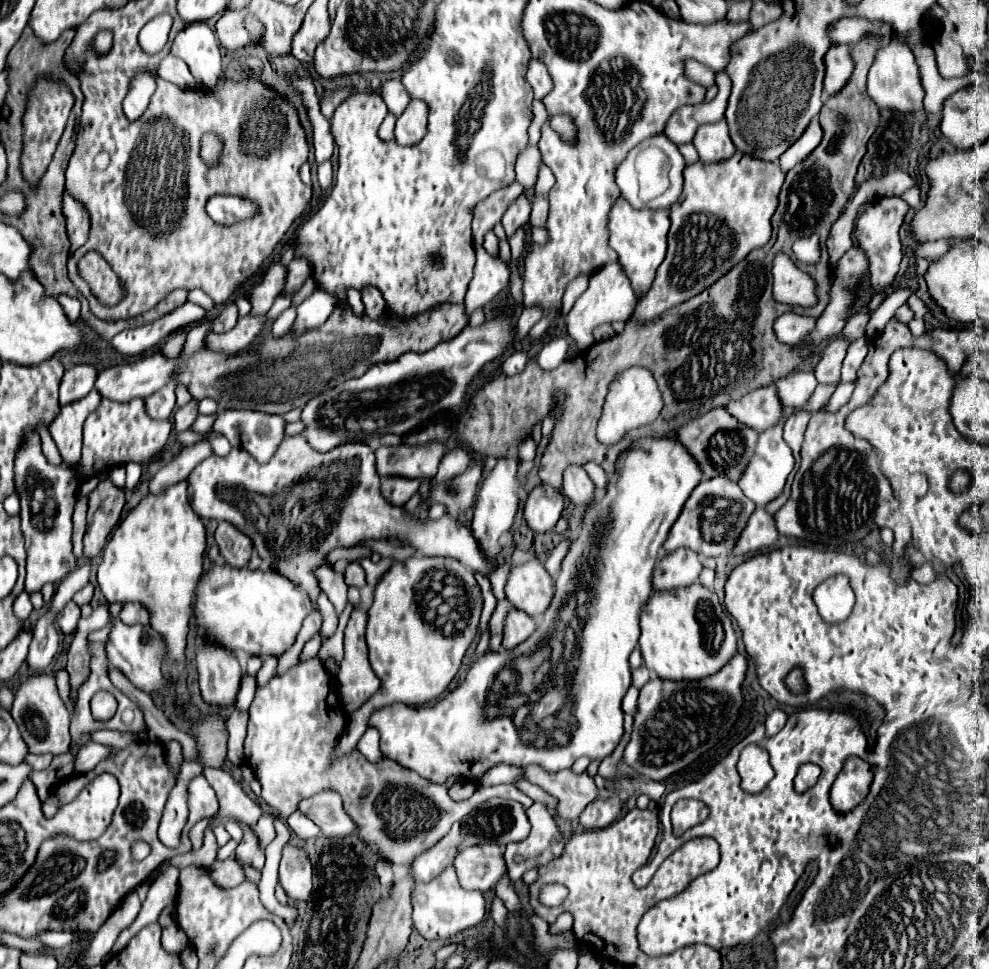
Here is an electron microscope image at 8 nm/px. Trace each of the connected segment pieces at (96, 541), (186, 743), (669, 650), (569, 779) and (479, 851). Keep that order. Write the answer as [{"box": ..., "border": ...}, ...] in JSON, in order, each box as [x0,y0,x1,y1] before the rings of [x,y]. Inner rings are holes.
[{"box":[83,480,125,560],"border":[[[111,480],[99,482],[99,486],[89,494],[87,516],[91,516],[91,522],[83,538],[85,558],[91,560],[103,552],[109,534],[121,520],[123,506],[125,506],[125,492],[117,488]]]},{"box":[109,666,195,758],"border":[[[113,666],[109,668],[109,678],[111,678],[113,686],[119,688],[123,694],[127,694],[127,698],[133,700],[141,708],[141,712],[145,714],[145,722],[149,726],[149,740],[157,740],[157,742],[177,740],[183,746],[183,756],[185,758],[191,758],[193,756],[193,752],[195,752],[195,740],[193,740],[193,736],[187,730],[175,728],[165,718],[165,714],[153,704],[153,700],[147,694],[139,692],[117,668],[113,668]]]},{"box":[639,584,737,680],"border":[[[703,584],[691,588],[671,588],[671,592],[653,592],[639,616],[645,666],[667,680],[701,680],[719,672],[737,652],[737,636],[731,620],[721,610],[717,594]]]},{"box":[523,764,597,820],"border":[[[531,764],[523,768],[523,776],[527,782],[537,784],[557,800],[555,814],[559,820],[577,820],[583,808],[597,796],[597,786],[587,772],[575,774],[571,770],[559,770],[549,774],[547,770]]]},{"box":[453,844,505,890],"border":[[[479,844],[465,848],[453,862],[459,884],[467,890],[491,890],[505,874],[503,850],[497,844]]]}]

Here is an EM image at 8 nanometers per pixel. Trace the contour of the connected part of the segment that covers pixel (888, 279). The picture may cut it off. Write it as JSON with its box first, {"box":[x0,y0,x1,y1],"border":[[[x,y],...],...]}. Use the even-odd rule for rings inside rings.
{"box":[853,198,907,290],"border":[[[879,198],[863,208],[863,212],[857,216],[853,240],[863,248],[869,268],[871,268],[871,280],[875,282],[877,290],[883,290],[883,286],[889,286],[899,270],[901,262],[901,244],[899,244],[899,228],[903,224],[903,218],[907,214],[907,204],[901,198]]]}

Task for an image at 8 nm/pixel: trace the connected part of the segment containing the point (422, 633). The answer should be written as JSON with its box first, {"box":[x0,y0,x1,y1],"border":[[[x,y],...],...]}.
{"box":[335,556,471,756],"border":[[[415,556],[405,562],[395,562],[377,582],[373,606],[369,608],[367,620],[367,646],[371,666],[379,676],[379,680],[383,682],[383,688],[375,696],[371,696],[357,712],[351,714],[351,722],[347,724],[335,750],[337,756],[351,754],[351,750],[355,750],[357,740],[365,732],[367,718],[375,708],[383,708],[395,702],[423,705],[439,698],[455,678],[463,654],[471,642],[471,618],[467,620],[465,630],[453,632],[451,636],[443,636],[443,632],[427,624],[415,604],[415,584],[423,578],[423,574],[429,572],[431,568],[443,568],[449,564],[451,560]]]}

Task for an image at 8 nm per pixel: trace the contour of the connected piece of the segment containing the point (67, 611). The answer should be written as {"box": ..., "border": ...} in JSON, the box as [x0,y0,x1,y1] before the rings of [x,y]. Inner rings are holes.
{"box":[57,602,81,634],"border":[[[69,602],[57,616],[57,626],[61,628],[63,634],[75,634],[79,618],[81,618],[81,608],[75,602]]]}

